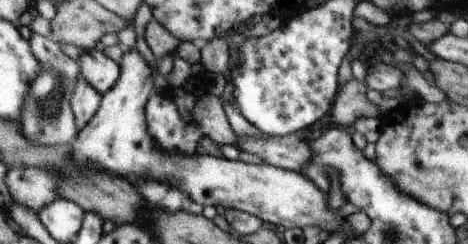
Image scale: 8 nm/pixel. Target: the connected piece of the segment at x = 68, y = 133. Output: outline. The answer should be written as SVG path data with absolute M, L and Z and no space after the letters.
M31 34L29 45L37 61L41 61L42 70L38 77L30 83L26 102L20 105L20 123L22 132L32 143L39 145L63 145L71 142L76 136L77 129L70 108L70 97L76 80L80 77L78 63L71 59L65 50L52 38L39 34Z

